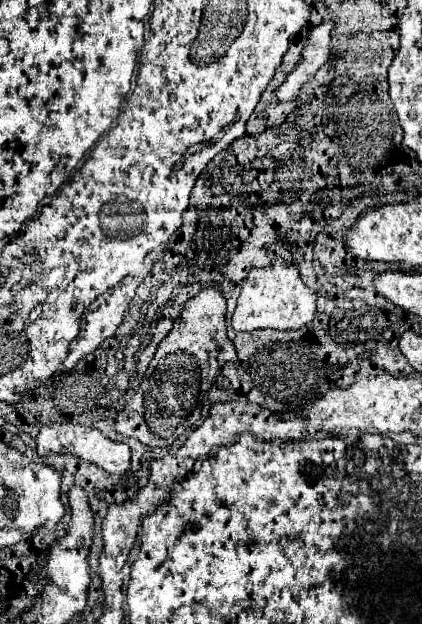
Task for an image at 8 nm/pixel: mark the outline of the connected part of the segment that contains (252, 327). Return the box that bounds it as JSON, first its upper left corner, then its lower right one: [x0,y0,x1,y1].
[231,257,317,331]

